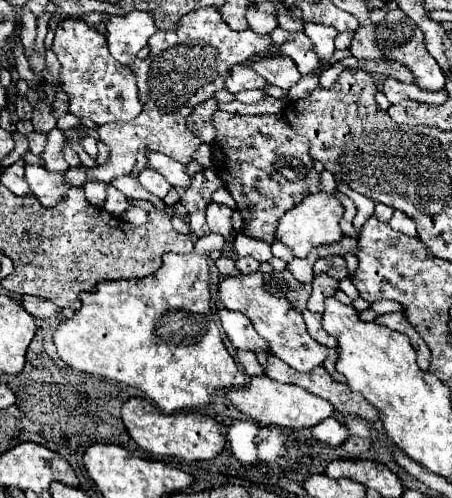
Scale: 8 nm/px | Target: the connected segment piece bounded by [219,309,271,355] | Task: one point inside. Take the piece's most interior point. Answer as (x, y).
(240, 331)

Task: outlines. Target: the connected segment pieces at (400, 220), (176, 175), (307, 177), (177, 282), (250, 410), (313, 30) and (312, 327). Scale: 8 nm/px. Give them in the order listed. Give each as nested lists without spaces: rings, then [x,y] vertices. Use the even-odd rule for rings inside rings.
[[[393,211],[393,217],[391,217],[389,225],[391,225],[393,231],[401,231],[405,235],[415,235],[417,233],[415,231],[415,223],[405,213],[401,213],[401,211]]]
[[[153,151],[147,153],[147,167],[159,171],[173,187],[189,187],[189,183],[193,181],[191,175],[187,173],[185,165],[181,165],[161,153],[153,153]]]
[[[217,111],[213,125],[217,127],[217,139],[211,145],[213,167],[245,219],[245,235],[273,245],[281,215],[321,185],[309,155],[309,141],[301,139],[281,115],[231,115]]]
[[[209,233],[195,241],[195,247],[189,255],[165,253],[159,271],[145,279],[105,281],[99,283],[93,293],[81,293],[81,309],[73,319],[63,321],[53,335],[59,359],[69,367],[69,371],[83,375],[89,379],[89,383],[93,383],[95,377],[111,379],[143,391],[165,413],[207,407],[217,391],[245,385],[247,377],[239,369],[237,361],[229,355],[211,313],[207,259],[211,251],[223,251],[223,247],[225,239],[217,233]]]
[[[267,375],[251,377],[249,385],[241,387],[241,389],[231,389],[227,393],[227,397],[247,417],[251,417],[259,423],[265,423],[265,425],[281,425],[281,427],[291,427],[291,429],[315,427],[317,423],[321,423],[323,419],[327,419],[335,413],[335,409],[331,407],[329,401],[315,397],[297,385],[277,383],[277,381],[269,379]]]
[[[305,23],[303,27],[305,35],[313,41],[315,45],[315,51],[321,59],[331,59],[333,53],[335,53],[335,47],[333,47],[333,39],[337,35],[337,31],[333,27],[327,27],[327,25],[315,25],[315,23]]]
[[[305,311],[303,317],[305,317],[305,323],[307,323],[307,331],[309,331],[309,335],[311,335],[315,341],[319,341],[319,343],[325,345],[325,347],[337,347],[337,339],[333,339],[333,335],[329,335],[329,333],[323,329],[323,325],[321,325],[321,315],[319,315],[319,313]]]

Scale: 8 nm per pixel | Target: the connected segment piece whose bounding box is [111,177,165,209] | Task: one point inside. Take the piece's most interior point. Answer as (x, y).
(129, 186)

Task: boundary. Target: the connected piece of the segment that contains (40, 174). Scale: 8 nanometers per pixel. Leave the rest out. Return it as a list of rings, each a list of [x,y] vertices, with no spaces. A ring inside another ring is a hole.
[[[27,165],[25,179],[27,179],[33,195],[47,207],[55,207],[59,203],[61,195],[71,187],[65,183],[67,181],[65,171],[49,171],[41,165]]]

